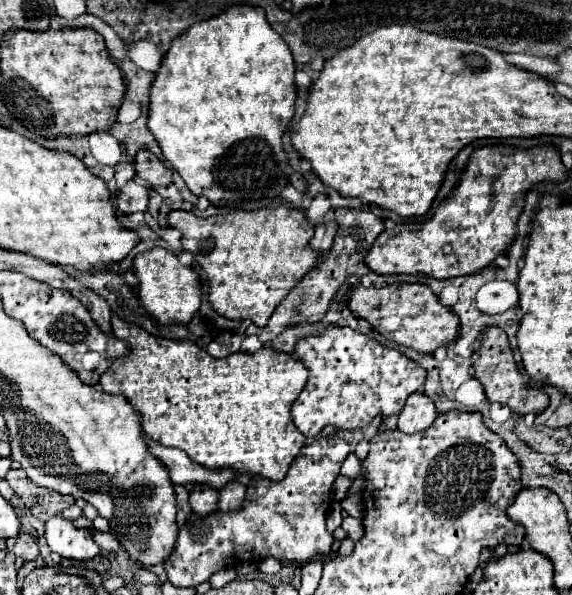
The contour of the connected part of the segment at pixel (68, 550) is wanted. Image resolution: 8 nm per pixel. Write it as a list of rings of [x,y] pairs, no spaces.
[[[60,513],[52,515],[46,521],[46,541],[50,551],[66,557],[86,561],[98,555],[98,545],[90,537],[88,529],[78,529],[70,519],[64,519]]]

